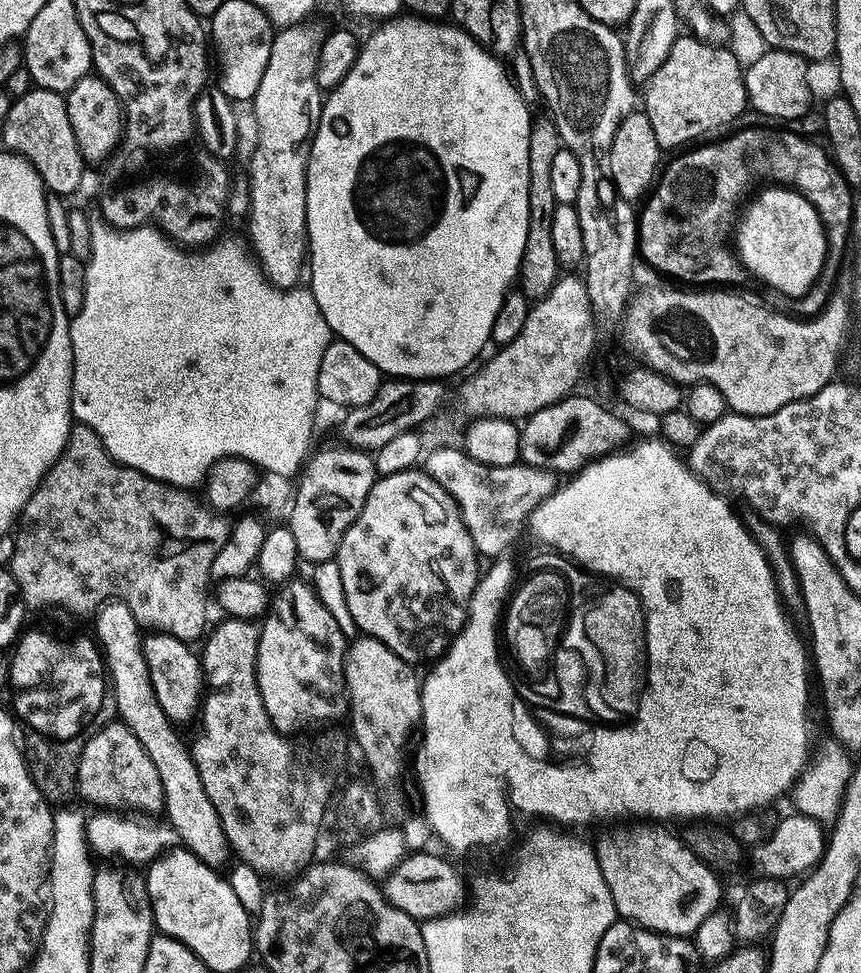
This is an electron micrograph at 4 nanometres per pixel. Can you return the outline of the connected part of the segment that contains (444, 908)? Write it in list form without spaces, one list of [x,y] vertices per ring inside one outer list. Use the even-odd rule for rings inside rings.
[[[428,852],[407,855],[386,880],[388,901],[421,922],[451,915],[463,907],[466,886],[461,874],[444,858]]]

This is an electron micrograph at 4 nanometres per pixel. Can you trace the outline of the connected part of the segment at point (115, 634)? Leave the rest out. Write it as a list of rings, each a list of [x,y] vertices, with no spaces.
[[[115,598],[101,604],[94,613],[94,619],[94,636],[102,649],[110,687],[117,699],[119,719],[134,734],[134,738],[142,742],[146,754],[150,754],[150,762],[154,762],[154,770],[158,770],[158,778],[162,778],[167,821],[175,829],[183,847],[204,864],[217,870],[223,869],[223,864],[230,857],[228,839],[222,830],[218,810],[214,810],[214,802],[210,802],[206,786],[202,786],[202,778],[198,774],[198,766],[192,760],[189,747],[179,740],[177,725],[168,719],[162,706],[158,706],[158,698],[154,694],[154,686],[150,682],[146,666],[139,622],[134,618],[130,606]]]

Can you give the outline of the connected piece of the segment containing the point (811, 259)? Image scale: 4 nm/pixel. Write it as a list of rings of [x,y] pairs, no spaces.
[[[787,186],[761,188],[764,189],[752,201],[747,201],[748,209],[739,213],[734,228],[738,260],[751,275],[753,272],[774,291],[784,296],[807,297],[812,283],[820,276],[828,249],[820,215],[801,192]]]

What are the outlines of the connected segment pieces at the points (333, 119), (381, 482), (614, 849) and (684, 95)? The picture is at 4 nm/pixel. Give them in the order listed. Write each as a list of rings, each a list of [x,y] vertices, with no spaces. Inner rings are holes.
[[[400,14],[395,18],[388,18],[372,37],[363,41],[360,54],[356,59],[350,74],[336,87],[327,93],[320,110],[320,121],[316,133],[312,135],[312,149],[308,155],[308,177],[306,178],[306,226],[308,227],[308,256],[310,257],[310,276],[312,284],[310,290],[318,302],[318,310],[326,318],[330,330],[339,339],[350,342],[358,354],[366,354],[374,366],[378,366],[381,373],[392,378],[406,380],[435,380],[452,376],[460,372],[484,347],[489,347],[492,339],[494,318],[498,318],[498,310],[502,307],[504,296],[513,287],[514,281],[520,275],[522,250],[526,250],[526,226],[528,225],[528,191],[530,190],[530,130],[532,129],[533,113],[528,113],[529,101],[522,98],[516,88],[515,79],[503,68],[501,57],[492,55],[488,49],[482,47],[469,32],[452,22],[437,22],[426,20],[411,14]]]
[[[409,470],[389,476],[380,476],[376,485],[370,490],[358,518],[346,530],[334,559],[338,570],[341,571],[342,590],[345,592],[346,604],[350,608],[350,615],[357,629],[363,635],[372,636],[378,642],[382,642],[382,646],[386,646],[391,652],[398,654],[398,658],[402,658],[413,666],[435,662],[447,652],[453,638],[460,633],[464,628],[464,623],[468,620],[468,603],[482,575],[481,557],[470,538],[470,530],[466,530],[462,522],[462,514],[454,498],[450,498],[450,494],[446,494],[446,490],[442,490],[442,486],[438,486],[438,482],[434,482],[423,470]]]
[[[638,826],[634,832],[625,838],[624,844],[604,844],[595,849],[597,860],[600,863],[602,875],[606,880],[606,885],[610,888],[611,897],[614,898],[614,906],[619,919],[627,920],[629,924],[636,924],[639,928],[649,928],[652,932],[661,932],[663,936],[691,937],[706,922],[706,918],[711,916],[721,907],[720,904],[720,880],[721,878],[713,869],[700,861],[694,853],[687,848],[681,837],[675,832],[667,832],[664,826]]]
[[[681,34],[674,46],[670,46],[666,62],[648,77],[643,85],[644,94],[642,90],[642,110],[650,118],[650,126],[654,126],[654,138],[658,138],[660,149],[691,145],[704,138],[699,136],[715,128],[724,128],[734,123],[744,111],[749,111],[745,65],[740,64],[730,48],[707,44],[691,34]]]

